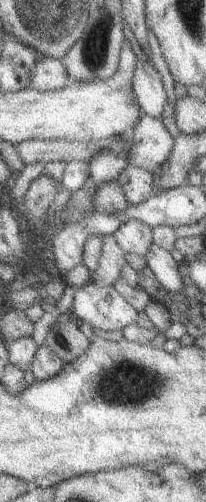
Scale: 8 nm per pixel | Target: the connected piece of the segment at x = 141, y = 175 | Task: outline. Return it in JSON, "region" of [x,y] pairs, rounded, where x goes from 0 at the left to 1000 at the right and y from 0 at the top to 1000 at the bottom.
{"region":[[[621,327],[573,349],[568,363],[592,375],[621,406],[689,404],[743,388],[743,349],[709,339]]]}

